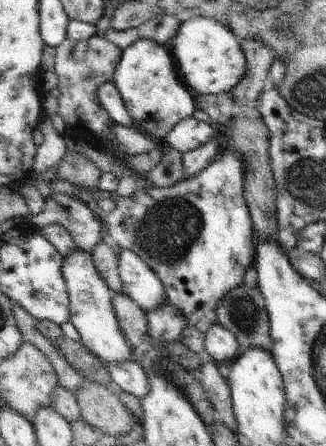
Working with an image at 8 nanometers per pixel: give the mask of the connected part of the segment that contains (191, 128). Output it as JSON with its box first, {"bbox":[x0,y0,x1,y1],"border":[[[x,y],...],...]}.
{"bbox":[165,116,215,154],"border":[[[193,116],[180,121],[165,137],[173,151],[185,154],[208,143],[214,137],[215,126],[198,121]]]}

